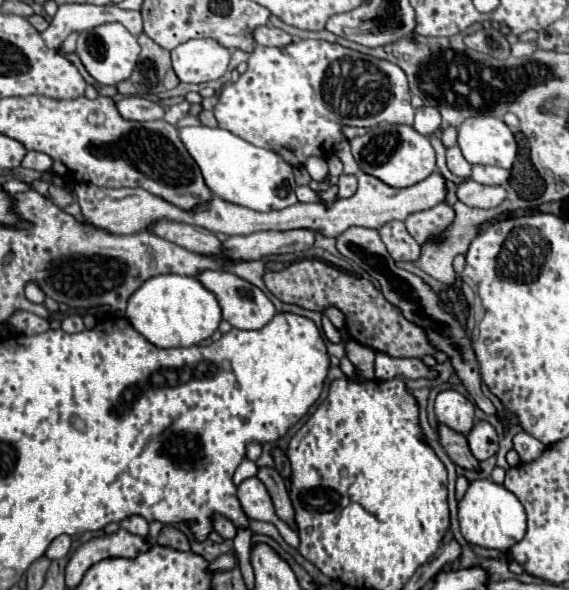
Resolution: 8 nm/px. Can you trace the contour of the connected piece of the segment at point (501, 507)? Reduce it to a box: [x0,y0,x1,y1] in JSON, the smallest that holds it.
[459,479,527,553]

